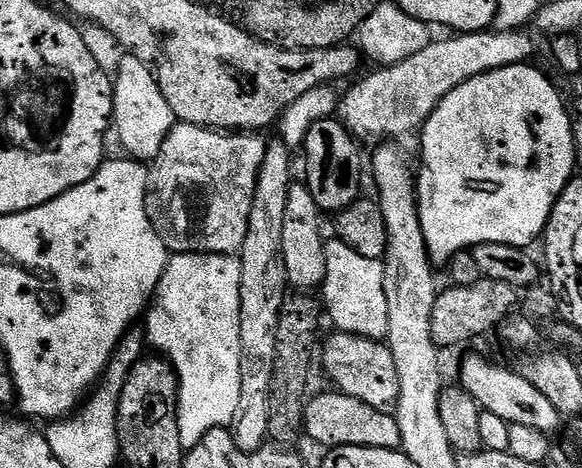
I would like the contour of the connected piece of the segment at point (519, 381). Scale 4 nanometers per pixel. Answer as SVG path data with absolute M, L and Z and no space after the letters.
M469 357L462 363L459 384L477 400L484 412L499 415L499 419L510 425L531 427L535 431L553 435L561 421L563 422L562 413L555 411L555 407L551 407L548 399L525 376L520 372L512 373L509 369L500 369L485 357Z

